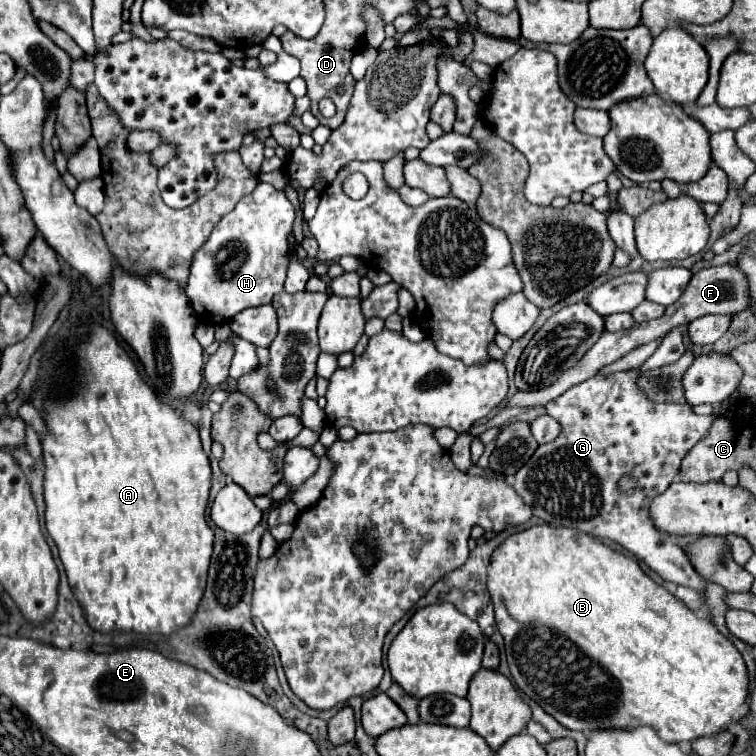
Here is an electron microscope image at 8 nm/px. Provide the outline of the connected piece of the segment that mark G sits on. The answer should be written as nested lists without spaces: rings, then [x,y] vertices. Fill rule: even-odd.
[[[687,326],[673,328],[663,338],[663,344],[655,350],[653,356],[645,360],[641,368],[627,370],[627,372],[623,370],[623,372],[607,374],[607,376],[597,374],[569,388],[555,400],[551,400],[545,408],[547,408],[547,414],[561,424],[561,434],[553,442],[541,444],[535,450],[533,458],[529,458],[529,462],[525,462],[525,466],[521,466],[521,470],[515,474],[513,488],[533,508],[533,516],[545,520],[547,524],[567,526],[579,532],[587,532],[595,538],[609,538],[621,544],[623,548],[627,548],[629,552],[633,552],[661,578],[675,582],[675,584],[691,586],[697,592],[703,592],[705,582],[691,566],[685,550],[679,548],[669,534],[659,532],[651,524],[649,504],[655,496],[665,492],[667,486],[673,482],[673,478],[679,472],[681,460],[707,434],[709,426],[713,424],[713,416],[697,416],[693,414],[689,404],[653,402],[645,398],[645,392],[637,386],[641,374],[645,374],[647,370],[663,366],[663,364],[671,364],[683,356],[685,330]]]

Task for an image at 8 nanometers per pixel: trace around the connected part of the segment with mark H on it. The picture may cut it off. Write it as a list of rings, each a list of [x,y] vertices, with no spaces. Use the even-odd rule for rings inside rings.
[[[259,182],[249,196],[239,200],[233,212],[221,218],[205,246],[193,256],[185,284],[187,298],[199,320],[205,318],[209,324],[223,324],[245,308],[271,304],[271,298],[283,292],[293,222],[293,204],[283,190],[275,190],[265,182]],[[221,250],[227,252],[227,258],[221,256]]]

